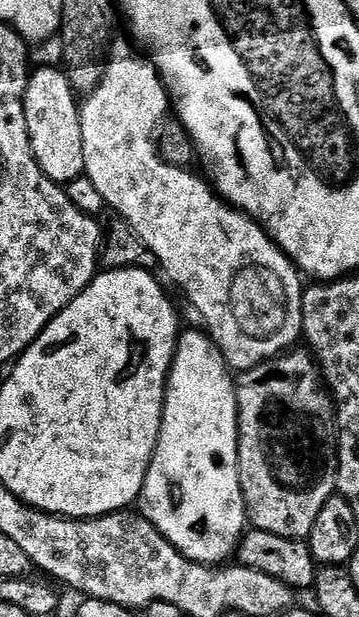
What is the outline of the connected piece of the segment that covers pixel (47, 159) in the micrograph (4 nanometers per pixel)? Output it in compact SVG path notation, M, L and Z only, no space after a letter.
M35 68L26 84L26 93L20 98L28 123L28 135L32 143L32 155L36 163L48 175L48 179L66 186L69 181L85 174L82 132L80 131L79 98L74 98L74 89L67 74L61 68Z

